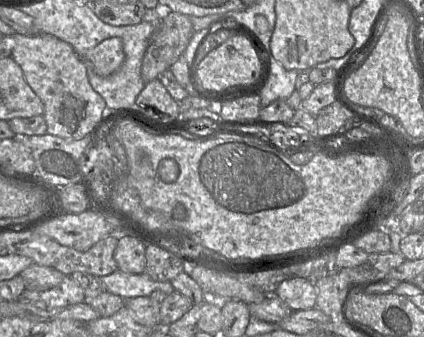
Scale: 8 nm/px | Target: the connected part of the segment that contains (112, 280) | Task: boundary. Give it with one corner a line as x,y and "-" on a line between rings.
119,269
101,277
104,290
119,295
127,300
134,297
150,296
154,290
171,294
174,290
170,282
154,281
145,272
140,274
126,273

